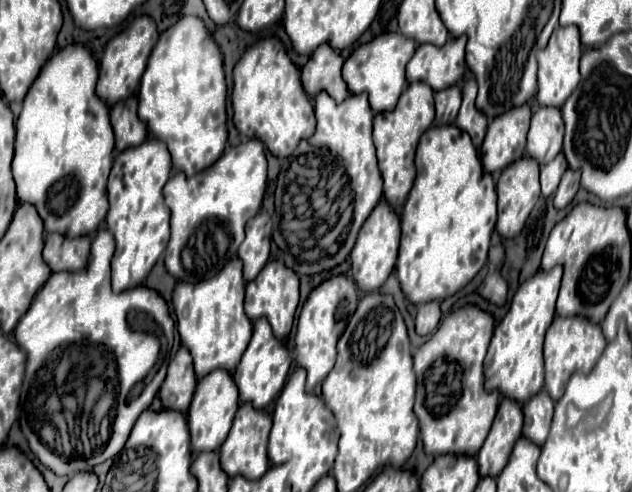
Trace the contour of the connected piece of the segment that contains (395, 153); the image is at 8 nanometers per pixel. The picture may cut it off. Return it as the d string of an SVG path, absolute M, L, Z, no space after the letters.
M411 83L405 93L401 95L395 111L377 113L373 121L373 141L377 147L379 171L385 181L385 201L391 205L393 211L401 211L405 199L411 191L411 161L415 159L417 139L433 125L435 121L435 107L433 107L435 91L427 83Z

